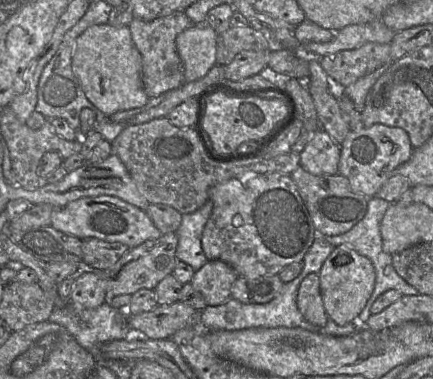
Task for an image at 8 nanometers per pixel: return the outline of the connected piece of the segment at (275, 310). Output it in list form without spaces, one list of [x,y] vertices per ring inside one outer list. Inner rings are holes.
[[[297,276],[294,280],[284,283],[279,294],[270,302],[265,304],[245,304],[233,298],[218,306],[208,306],[198,314],[198,321],[208,331],[234,331],[248,328],[302,328],[310,332],[320,332],[331,336],[347,336],[360,327],[360,323],[352,322],[344,326],[337,325],[328,318],[325,326],[318,327],[308,322],[300,313],[296,303],[299,286],[305,276]]]

